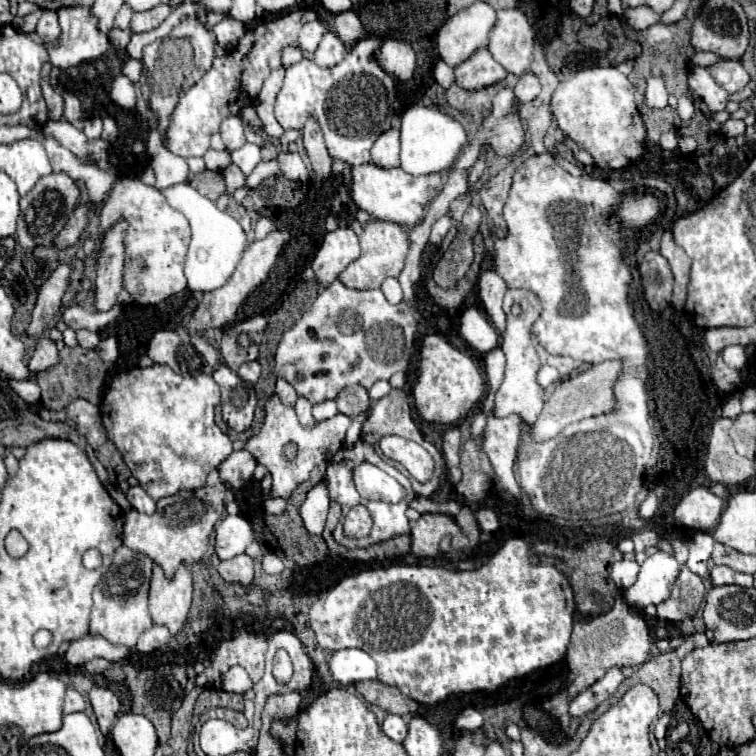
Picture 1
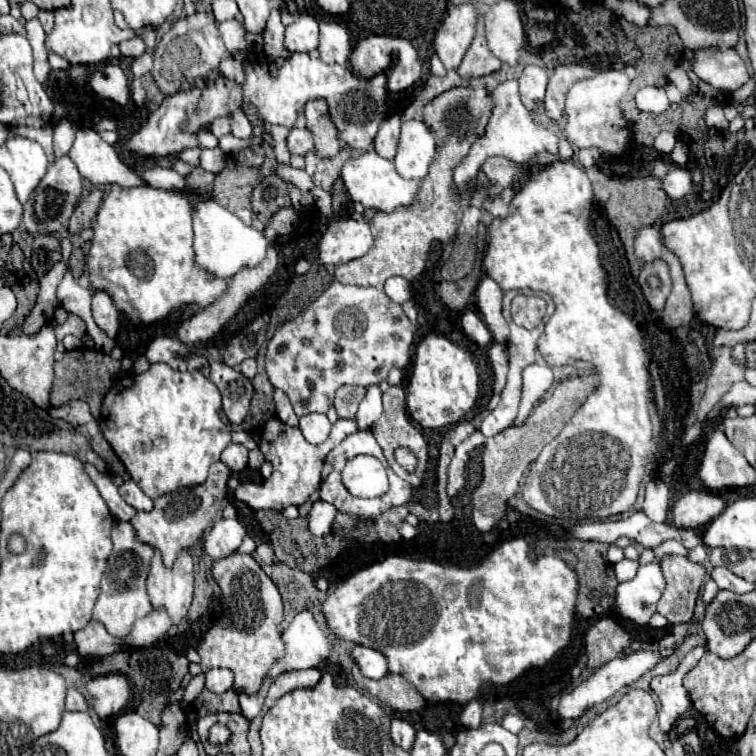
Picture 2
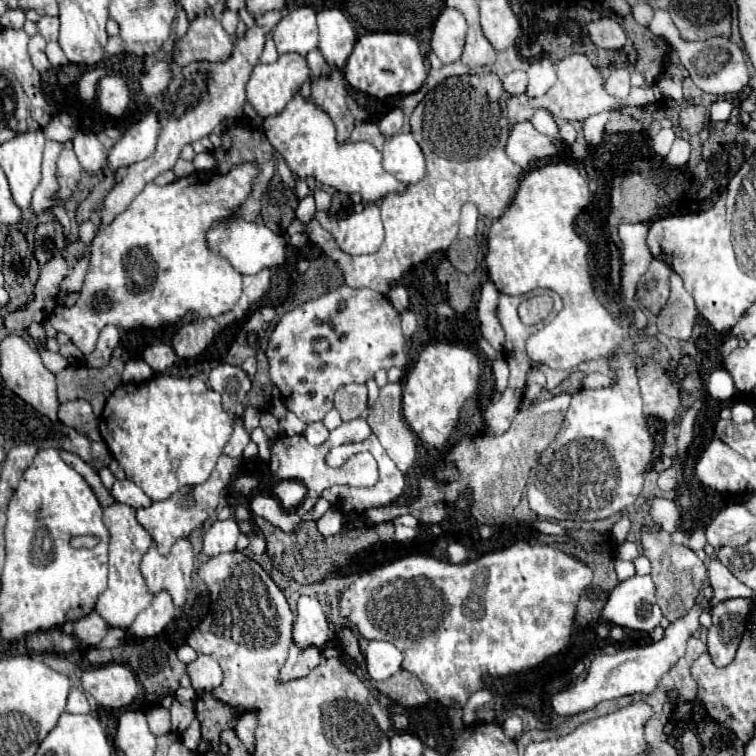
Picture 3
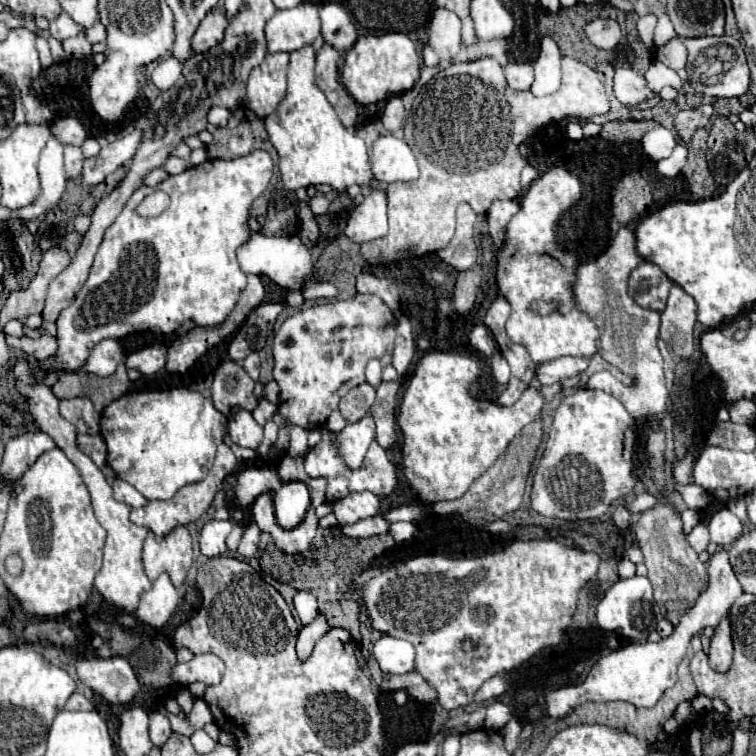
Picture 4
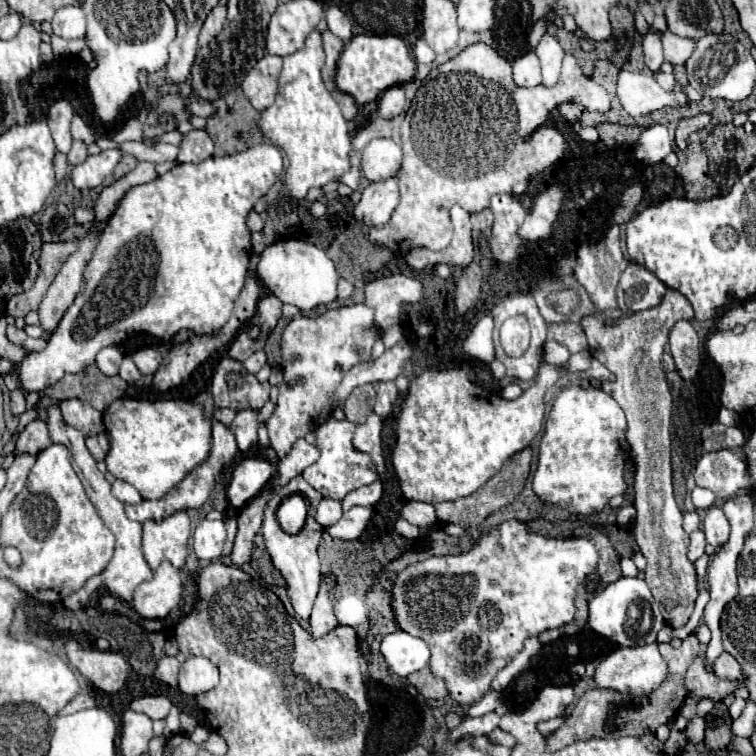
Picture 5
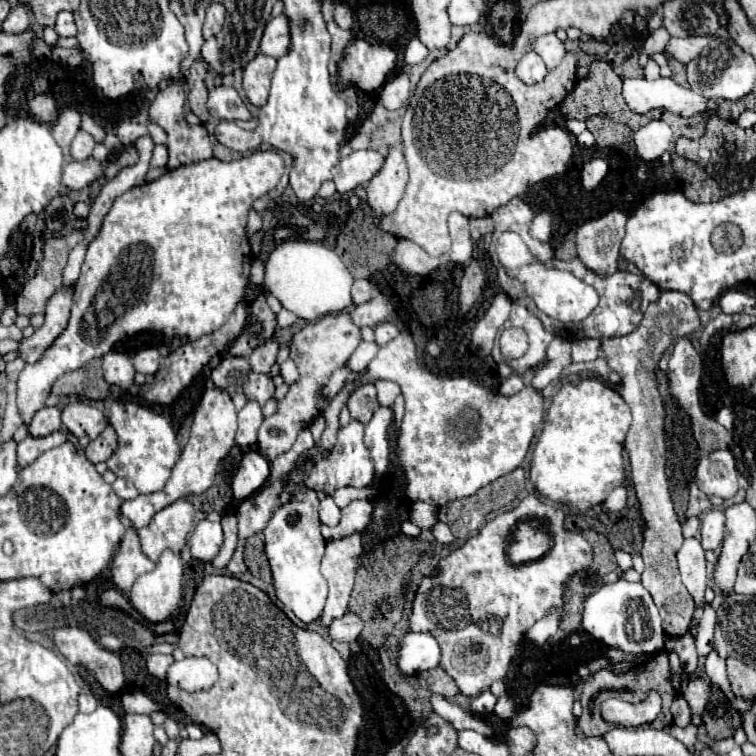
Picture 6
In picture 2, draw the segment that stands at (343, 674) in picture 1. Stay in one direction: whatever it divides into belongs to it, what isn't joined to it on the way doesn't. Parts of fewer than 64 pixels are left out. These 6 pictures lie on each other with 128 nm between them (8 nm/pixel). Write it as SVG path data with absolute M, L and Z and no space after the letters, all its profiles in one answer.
M356 646L352 652L352 658L358 662L362 674L372 680L380 680L388 674L388 660L382 652L366 646Z

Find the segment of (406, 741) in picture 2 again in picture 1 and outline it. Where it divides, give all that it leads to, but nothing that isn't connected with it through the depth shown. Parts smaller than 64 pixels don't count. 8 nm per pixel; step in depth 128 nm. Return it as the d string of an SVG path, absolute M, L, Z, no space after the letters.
M388 714L386 720L382 722L382 728L384 728L384 734L394 742L402 742L408 734L408 722L396 714Z

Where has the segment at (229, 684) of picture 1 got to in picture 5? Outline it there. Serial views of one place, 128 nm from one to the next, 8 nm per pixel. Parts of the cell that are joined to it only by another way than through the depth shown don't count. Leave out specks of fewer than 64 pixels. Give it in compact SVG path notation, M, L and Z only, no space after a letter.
M162 656L160 662L156 664L156 670L154 670L154 676L160 680L160 682L166 682L170 686L176 686L176 676L178 676L178 660L174 656Z

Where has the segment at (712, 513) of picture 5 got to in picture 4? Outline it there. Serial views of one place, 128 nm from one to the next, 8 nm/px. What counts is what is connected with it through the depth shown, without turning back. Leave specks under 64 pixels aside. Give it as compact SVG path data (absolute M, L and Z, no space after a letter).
M718 510L710 520L710 540L718 546L730 546L744 530L744 524L728 510Z

